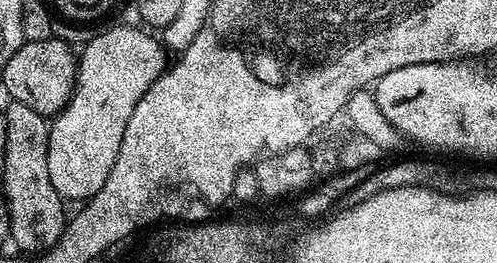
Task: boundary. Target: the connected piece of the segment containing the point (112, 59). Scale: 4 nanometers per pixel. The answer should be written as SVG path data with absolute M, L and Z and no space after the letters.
M114 26L103 34L98 34L77 59L78 75L74 77L74 91L70 94L68 104L61 112L53 115L50 127L50 147L48 148L48 176L52 179L52 188L63 200L82 198L88 200L108 180L116 152L120 152L120 140L124 140L124 128L128 128L128 116L140 104L140 96L148 92L162 71L167 69L166 54L168 50L157 37L154 38L145 29L137 30L134 26Z

